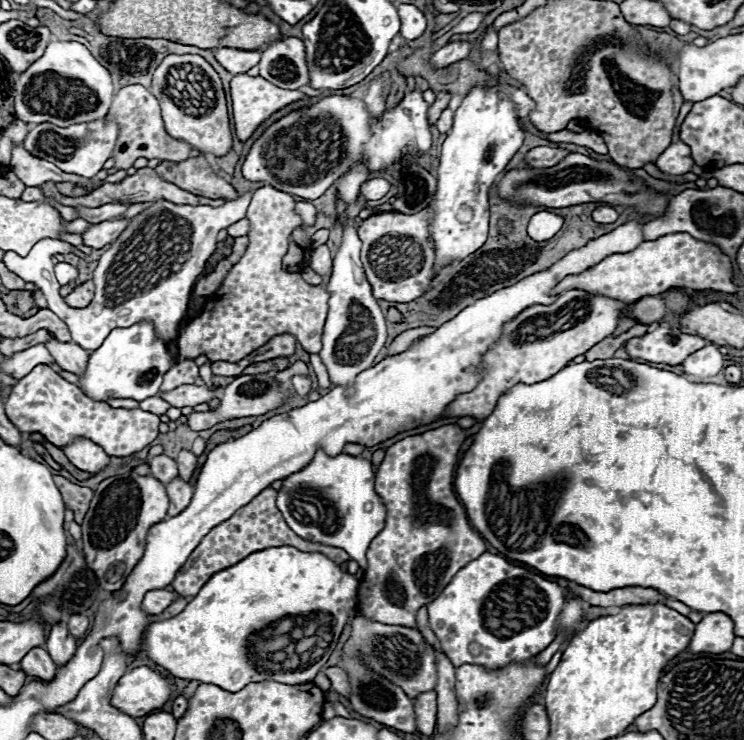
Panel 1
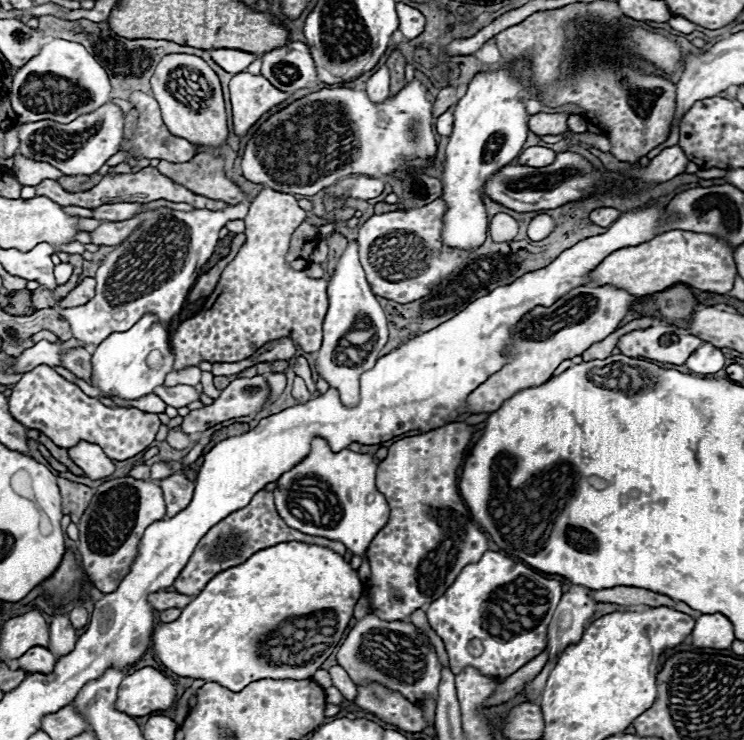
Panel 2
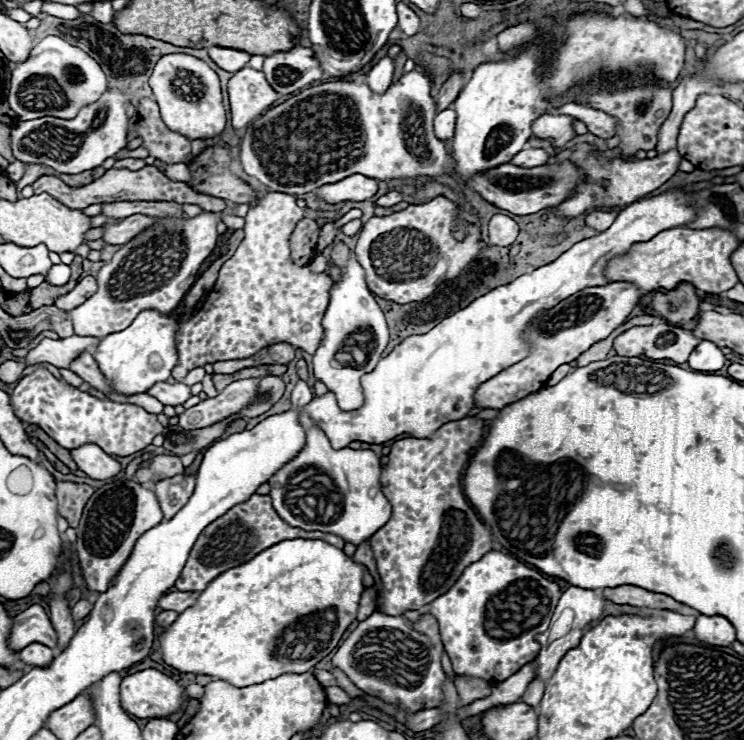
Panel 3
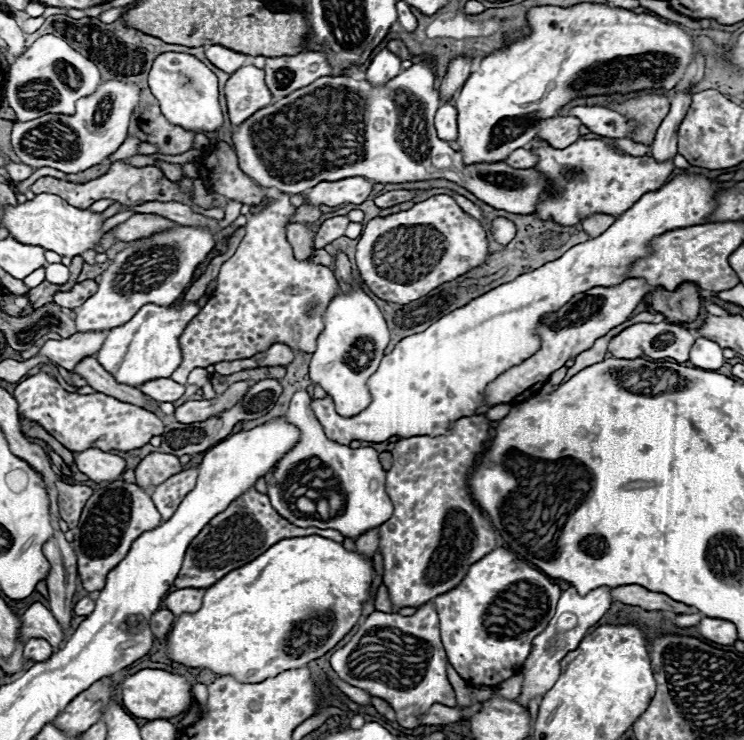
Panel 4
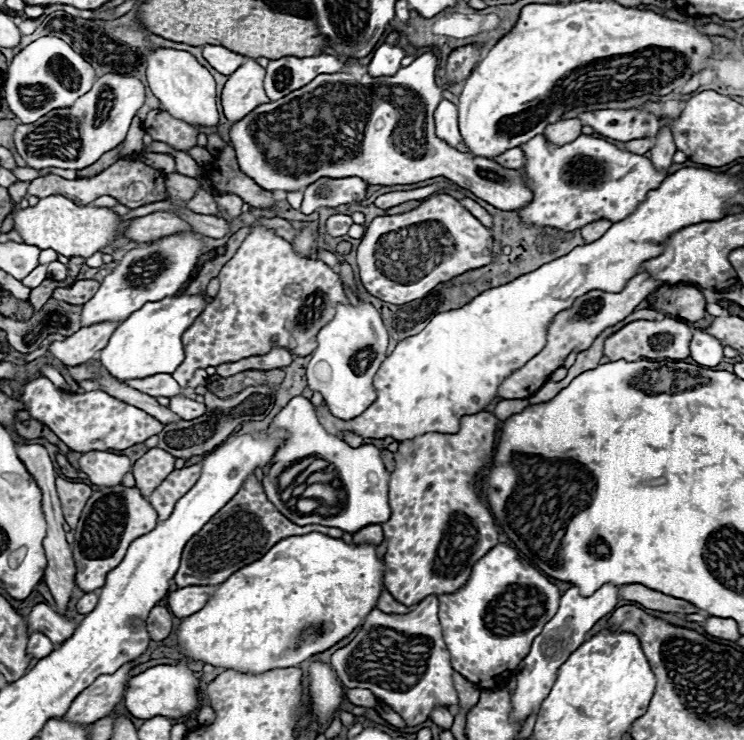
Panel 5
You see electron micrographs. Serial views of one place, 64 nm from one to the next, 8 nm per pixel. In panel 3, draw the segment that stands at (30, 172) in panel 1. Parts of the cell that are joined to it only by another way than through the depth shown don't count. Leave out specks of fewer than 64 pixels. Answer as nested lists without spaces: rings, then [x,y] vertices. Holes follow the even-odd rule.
[[[28,164],[28,166],[26,166],[26,176],[16,184],[18,190],[22,190],[22,188],[28,186],[28,184],[32,184],[38,176],[44,176],[44,174],[52,174],[52,170],[46,168],[46,166],[40,166],[40,164]]]

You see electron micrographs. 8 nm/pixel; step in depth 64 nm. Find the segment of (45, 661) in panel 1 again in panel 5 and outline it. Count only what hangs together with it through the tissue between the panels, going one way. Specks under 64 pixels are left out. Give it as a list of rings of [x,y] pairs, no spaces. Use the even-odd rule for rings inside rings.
[[[32,632],[30,640],[28,640],[28,654],[32,654],[34,658],[42,658],[46,656],[46,652],[52,652],[56,646],[50,642],[50,638],[42,632]]]

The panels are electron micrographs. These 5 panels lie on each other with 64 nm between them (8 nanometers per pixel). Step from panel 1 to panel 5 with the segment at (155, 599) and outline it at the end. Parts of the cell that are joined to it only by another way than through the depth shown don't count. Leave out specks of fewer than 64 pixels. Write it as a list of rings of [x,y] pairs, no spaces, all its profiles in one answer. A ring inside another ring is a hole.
[[[186,586],[168,596],[168,606],[176,618],[186,618],[202,610],[214,592],[216,586]]]

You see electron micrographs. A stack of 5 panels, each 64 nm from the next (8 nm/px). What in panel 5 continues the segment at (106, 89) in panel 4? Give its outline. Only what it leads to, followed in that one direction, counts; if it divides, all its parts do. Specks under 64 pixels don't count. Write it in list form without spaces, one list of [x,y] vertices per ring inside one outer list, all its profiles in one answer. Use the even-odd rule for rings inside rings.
[[[104,74],[96,78],[94,86],[80,96],[70,108],[58,108],[36,120],[34,124],[20,124],[14,132],[18,154],[32,168],[66,168],[82,170],[94,164],[102,154],[116,148],[130,128],[132,118],[142,108],[146,86],[128,74]]]

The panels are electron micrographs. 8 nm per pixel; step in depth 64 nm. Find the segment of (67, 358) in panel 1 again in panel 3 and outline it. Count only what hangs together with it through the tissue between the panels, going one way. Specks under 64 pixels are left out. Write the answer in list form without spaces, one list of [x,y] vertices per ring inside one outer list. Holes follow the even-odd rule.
[[[82,352],[82,354],[78,356],[78,360],[74,360],[74,362],[70,364],[70,370],[76,372],[84,382],[88,382],[88,384],[90,384],[92,388],[96,388],[96,390],[100,390],[100,392],[104,392],[104,394],[118,394],[118,392],[106,382],[104,374],[100,372],[100,368],[98,368],[98,364],[96,364],[96,360],[94,360],[94,356],[92,356],[90,352]]]

